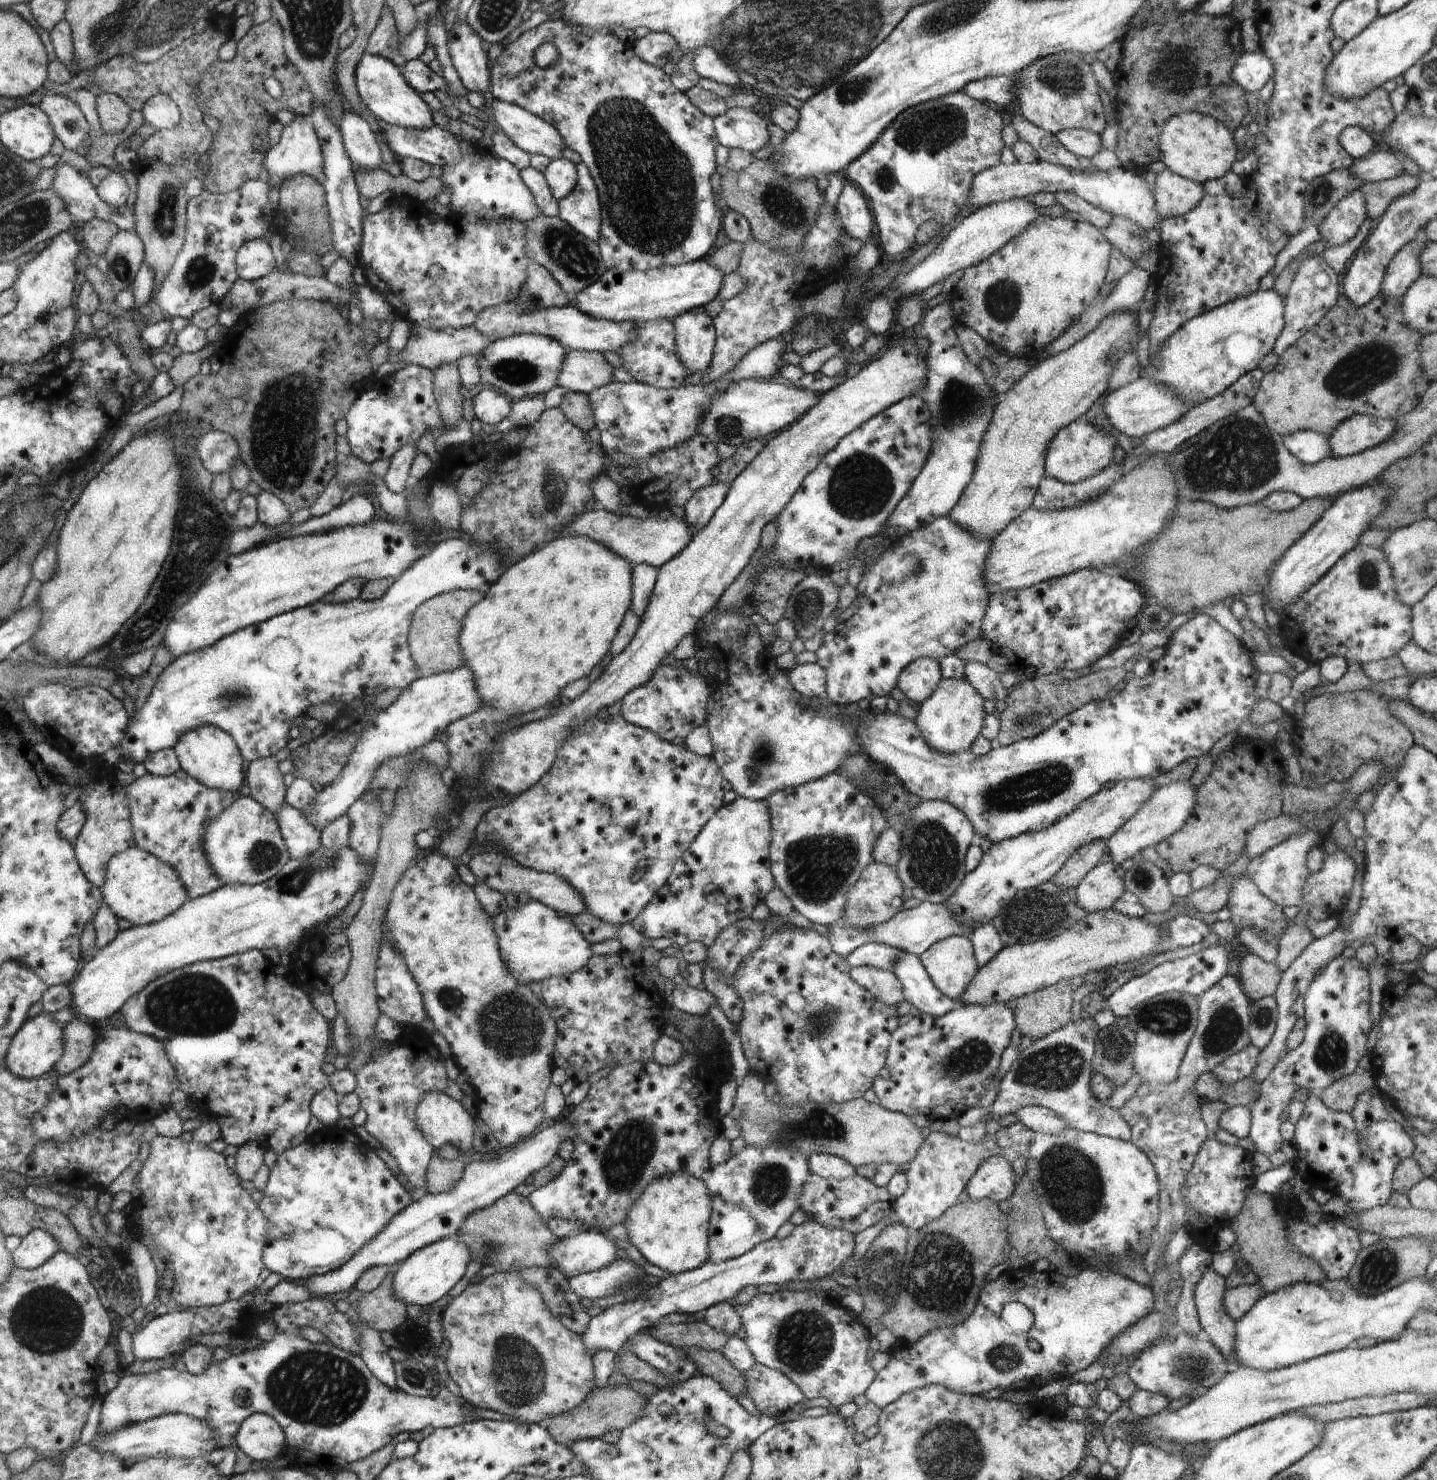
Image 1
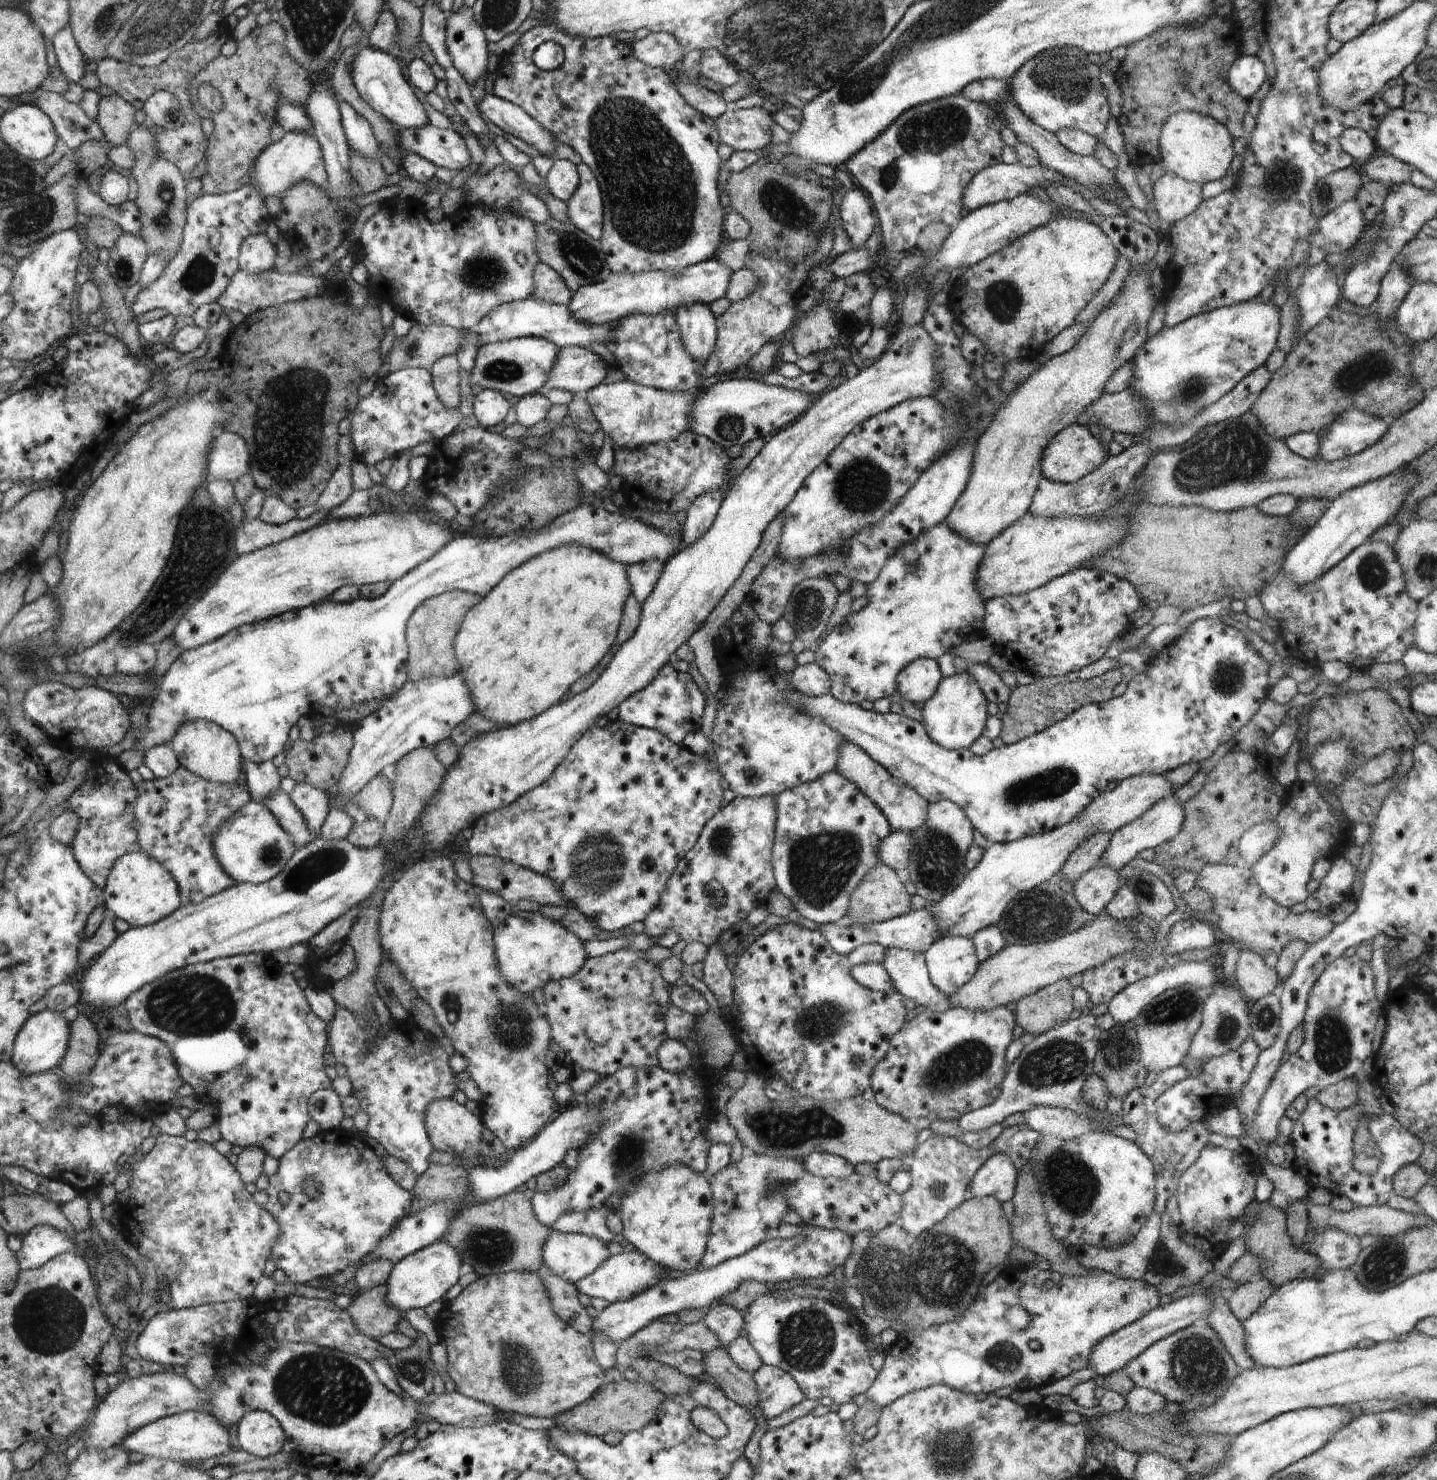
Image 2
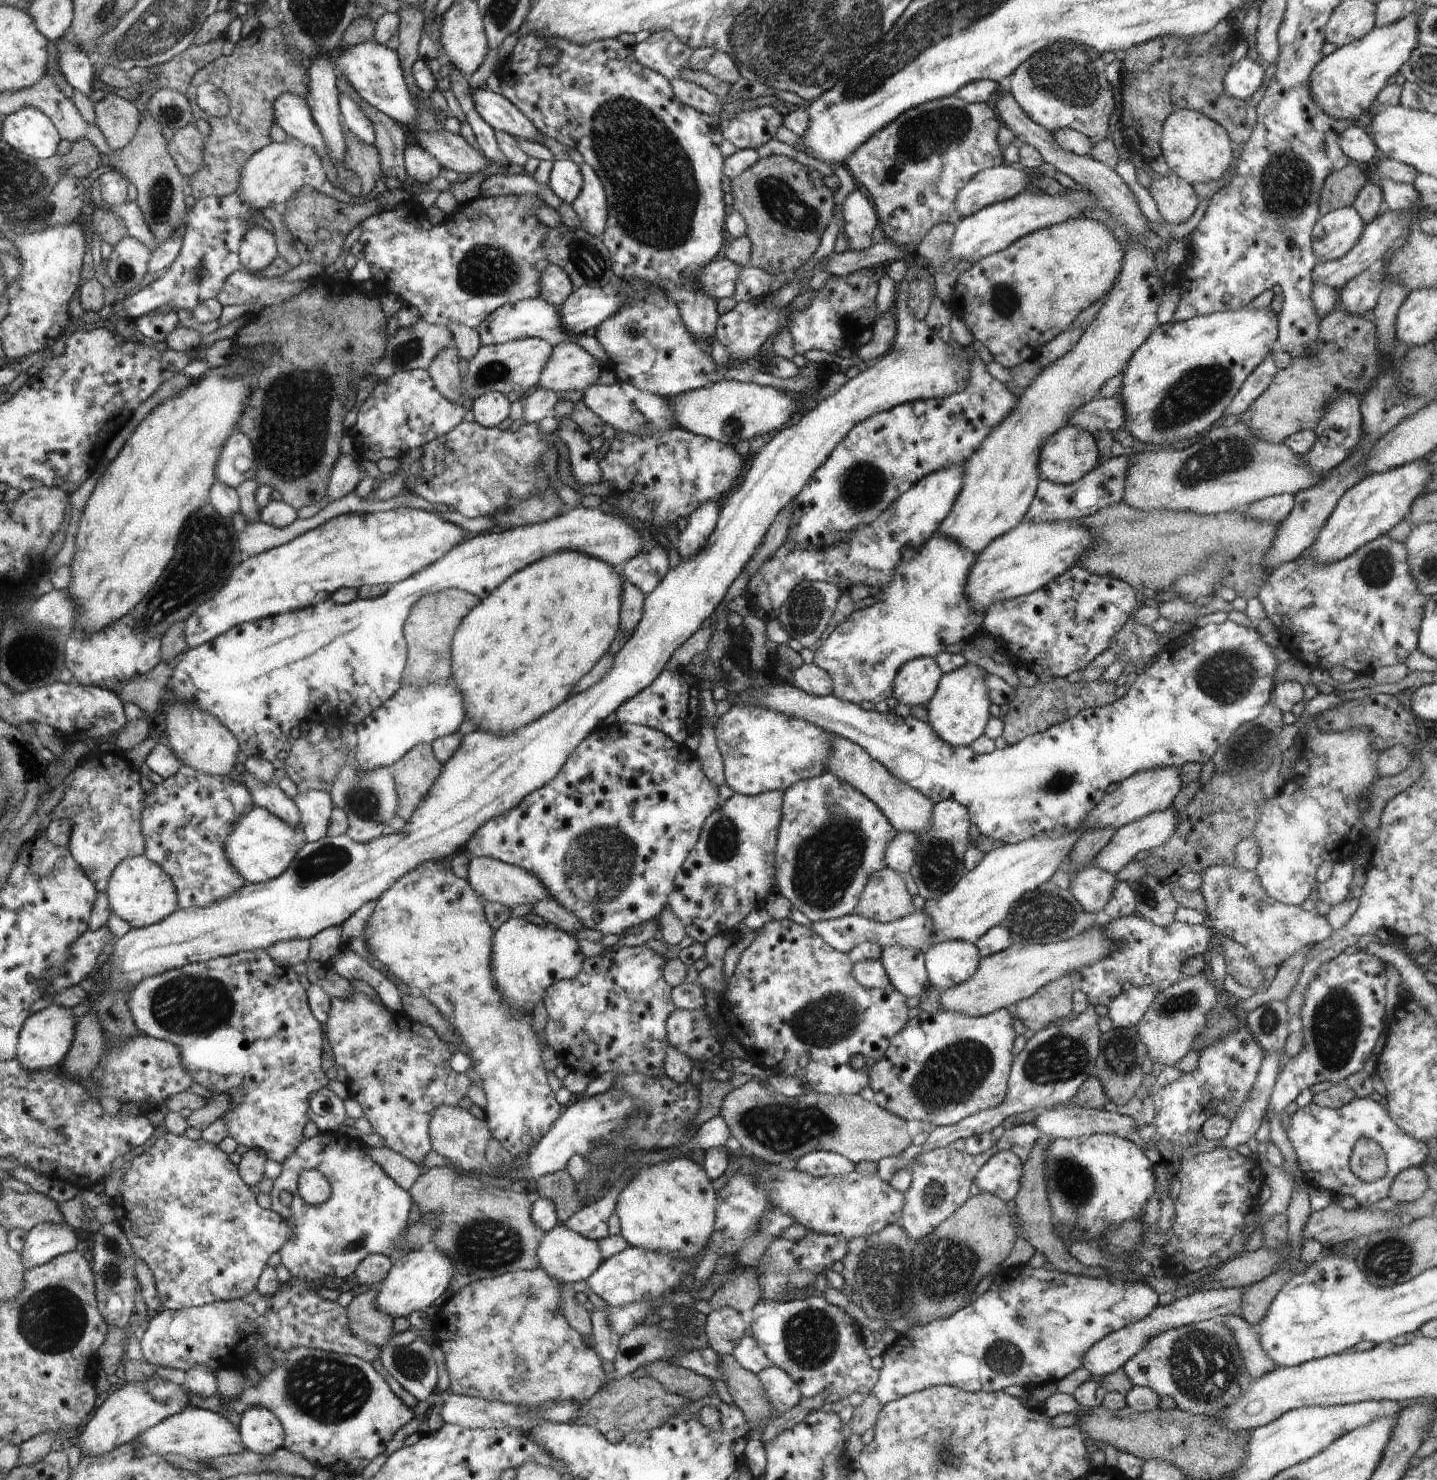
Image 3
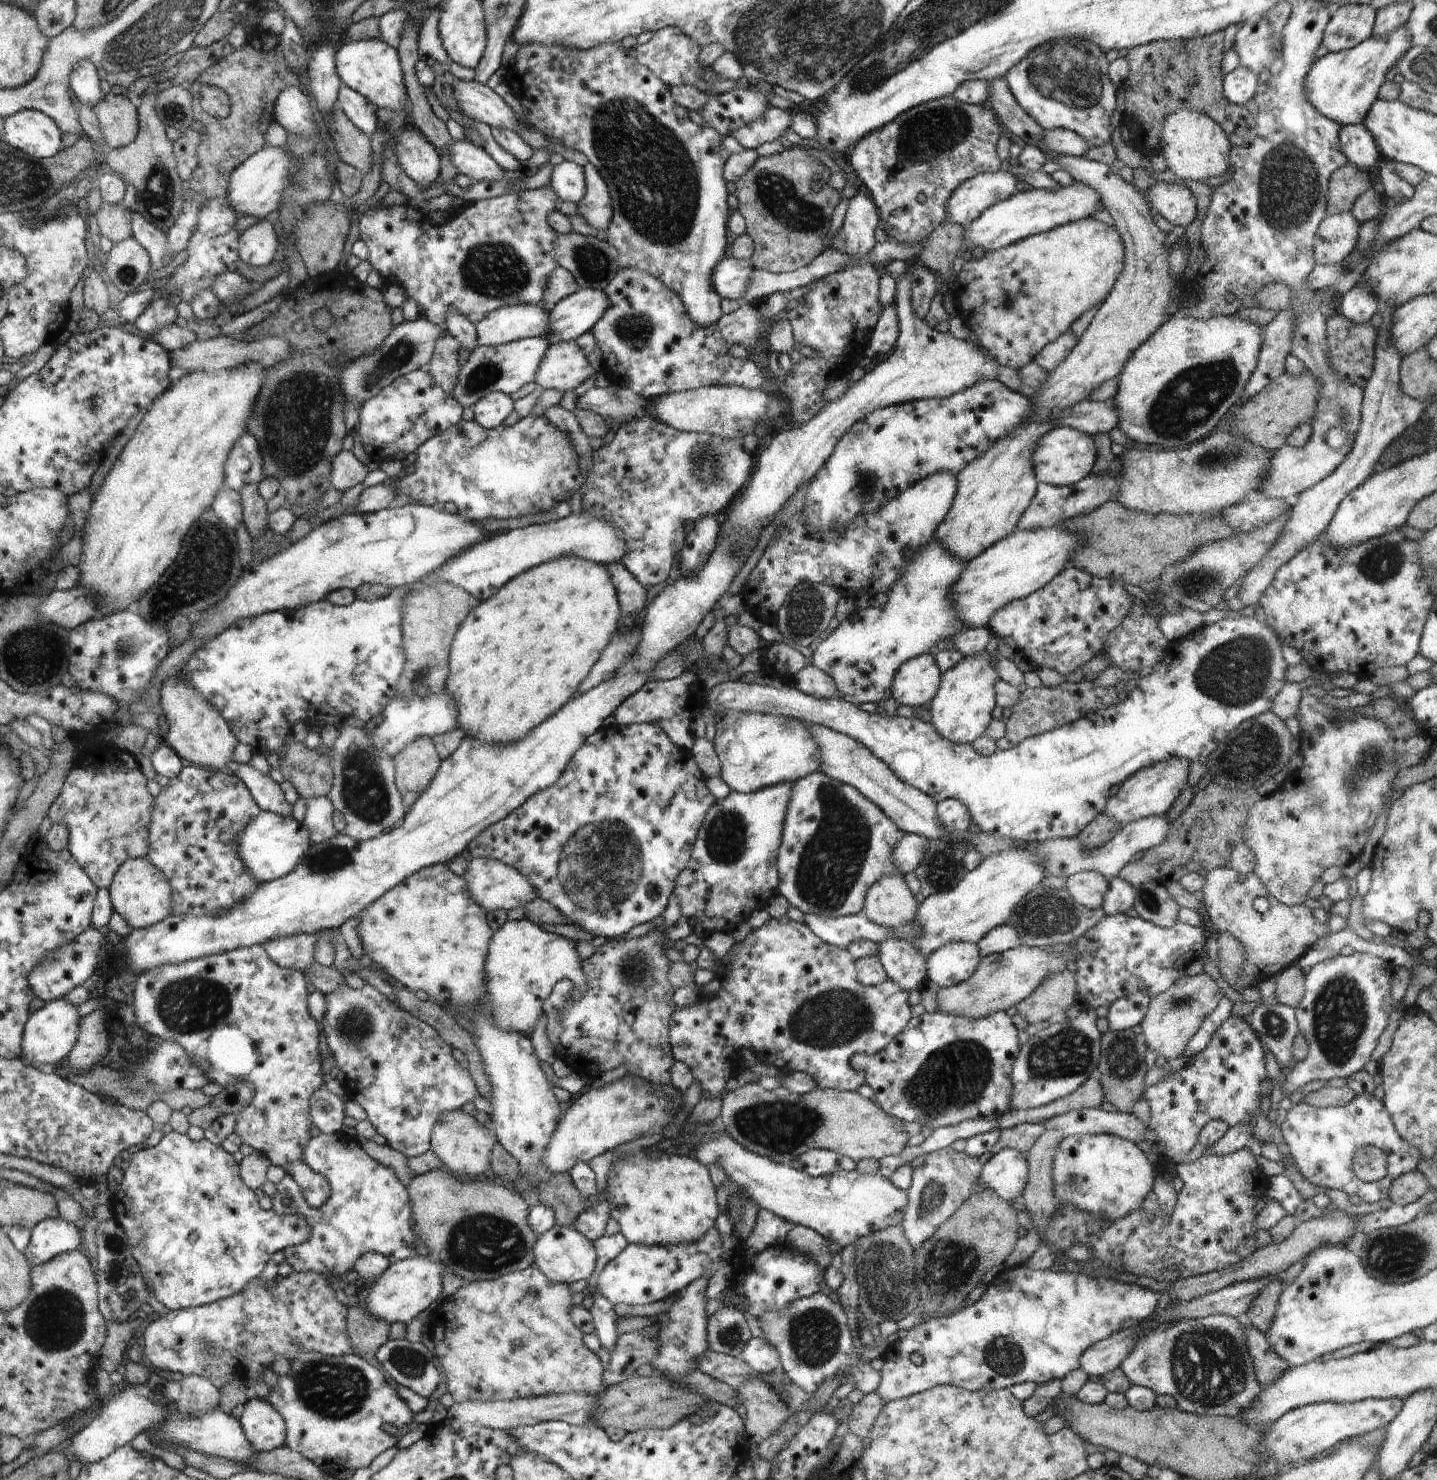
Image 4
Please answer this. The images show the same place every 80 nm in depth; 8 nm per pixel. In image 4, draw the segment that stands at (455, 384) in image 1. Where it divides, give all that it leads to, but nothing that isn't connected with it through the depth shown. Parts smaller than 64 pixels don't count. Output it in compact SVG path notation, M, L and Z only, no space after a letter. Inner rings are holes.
M447 330L444 331L437 340L434 358L426 367L434 382L439 384L446 394L451 394L461 371L461 365L458 364L458 348L460 348L460 344L458 344L456 337Z

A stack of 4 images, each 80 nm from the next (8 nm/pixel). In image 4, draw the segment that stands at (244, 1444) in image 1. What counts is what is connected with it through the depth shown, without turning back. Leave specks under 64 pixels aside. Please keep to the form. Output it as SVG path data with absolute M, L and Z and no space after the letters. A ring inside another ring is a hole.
M264 1398L248 1399L240 1415L243 1431L256 1452L271 1451L278 1446L284 1446L283 1416Z

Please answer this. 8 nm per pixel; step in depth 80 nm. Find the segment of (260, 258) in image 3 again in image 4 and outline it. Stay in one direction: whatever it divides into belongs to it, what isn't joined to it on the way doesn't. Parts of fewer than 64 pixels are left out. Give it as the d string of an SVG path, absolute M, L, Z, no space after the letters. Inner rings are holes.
M260 219L239 234L239 258L250 266L263 267L276 260L279 241L272 222Z

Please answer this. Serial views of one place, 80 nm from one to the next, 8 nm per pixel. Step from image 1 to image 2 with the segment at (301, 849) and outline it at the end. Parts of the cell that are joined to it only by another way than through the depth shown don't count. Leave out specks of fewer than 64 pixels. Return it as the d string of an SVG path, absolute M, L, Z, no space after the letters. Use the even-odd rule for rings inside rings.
M276 789L261 802L271 809L284 830L292 836L296 849L307 845L314 839L309 833L302 813L294 806L289 794L282 789Z

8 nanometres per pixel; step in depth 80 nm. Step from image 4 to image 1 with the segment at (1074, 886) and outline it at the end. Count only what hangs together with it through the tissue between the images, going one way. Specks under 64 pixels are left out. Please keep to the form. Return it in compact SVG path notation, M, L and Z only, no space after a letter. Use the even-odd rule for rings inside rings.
M1112 861L1098 863L1076 886L1077 903L1087 912L1108 910L1125 891L1125 870Z

